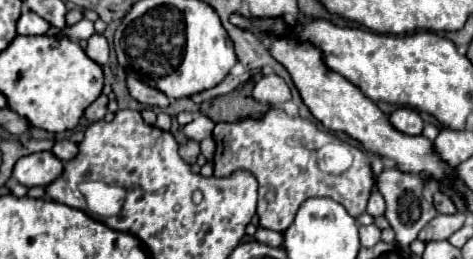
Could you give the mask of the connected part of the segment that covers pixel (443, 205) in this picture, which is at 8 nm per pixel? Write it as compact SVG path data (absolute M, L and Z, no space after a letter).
M441 191L435 193L435 201L433 203L435 203L435 207L437 207L439 213L457 213L457 209L455 209L453 201L449 199L449 195L445 195Z

